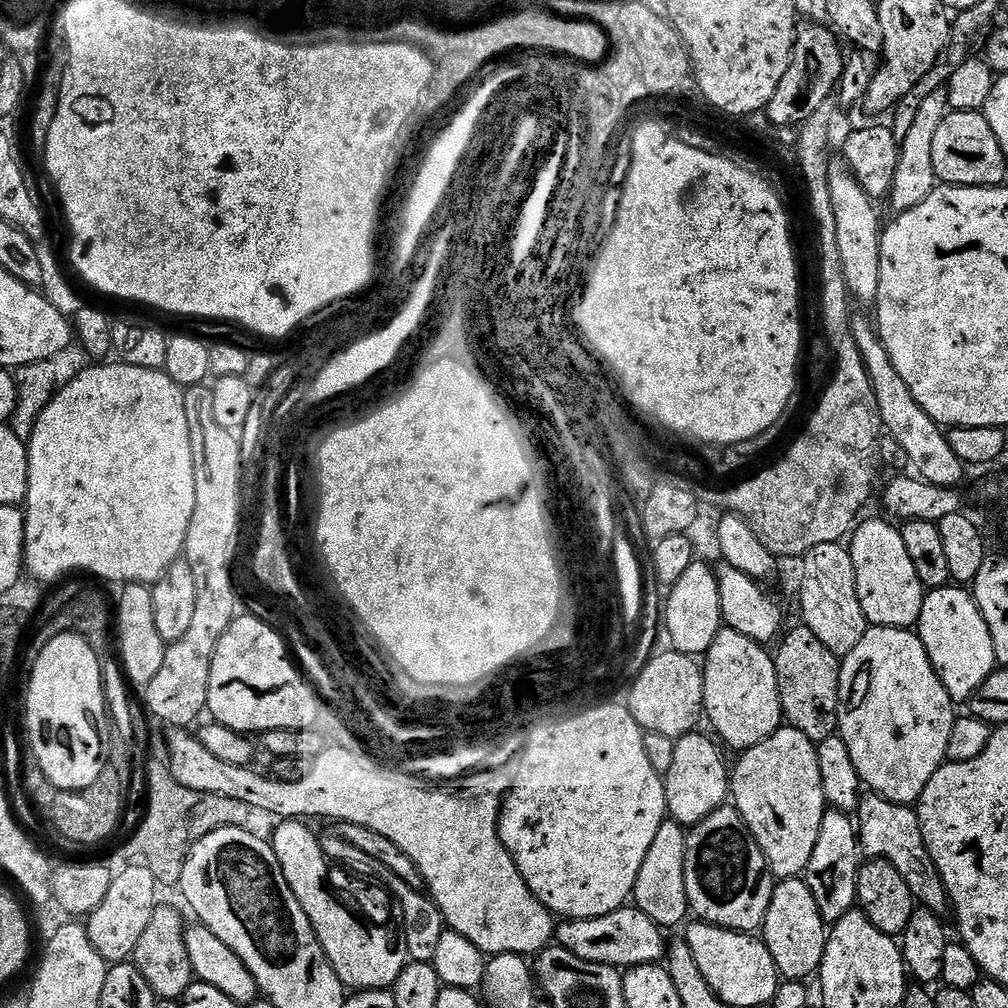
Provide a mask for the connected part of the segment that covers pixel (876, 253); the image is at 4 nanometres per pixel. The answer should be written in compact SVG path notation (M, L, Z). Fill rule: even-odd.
M834 158L830 166L830 194L837 219L838 248L841 251L843 269L849 292L860 303L872 305L879 299L881 274L882 223L874 208L873 197L858 182L847 161Z

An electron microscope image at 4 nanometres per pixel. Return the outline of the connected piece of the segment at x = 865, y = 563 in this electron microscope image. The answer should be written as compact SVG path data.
M868 520L865 524L863 521L850 536L858 602L862 602L862 614L869 625L912 630L919 625L926 589L918 578L918 570L914 570L914 562L910 562L910 553L906 551L906 542L902 542L900 528L884 520Z

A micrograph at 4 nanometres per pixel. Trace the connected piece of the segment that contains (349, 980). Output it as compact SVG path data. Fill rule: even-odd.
M281 819L270 841L286 874L286 882L290 882L290 890L294 890L294 898L298 898L306 918L310 918L310 926L345 989L391 989L410 962L405 937L389 932L368 932L368 928L360 928L344 908L336 908L336 904L328 900L324 887L330 882L330 859L324 853L321 837L316 837L306 825L304 820Z

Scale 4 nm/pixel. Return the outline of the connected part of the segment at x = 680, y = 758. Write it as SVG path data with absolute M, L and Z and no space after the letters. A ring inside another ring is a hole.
M699 731L689 732L676 740L674 763L664 776L664 789L668 799L668 814L681 826L695 826L714 810L725 807L730 796L730 768L724 765L724 756L708 736Z

